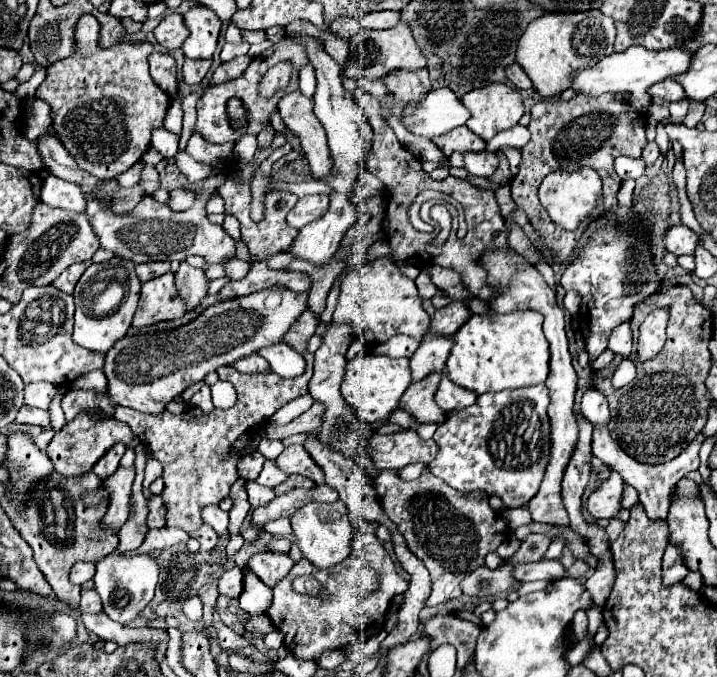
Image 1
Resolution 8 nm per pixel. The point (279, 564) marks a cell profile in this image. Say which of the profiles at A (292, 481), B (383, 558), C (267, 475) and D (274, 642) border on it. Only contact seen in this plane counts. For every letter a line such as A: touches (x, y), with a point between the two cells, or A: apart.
A: apart
B: touches (284, 575)
C: apart
D: apart

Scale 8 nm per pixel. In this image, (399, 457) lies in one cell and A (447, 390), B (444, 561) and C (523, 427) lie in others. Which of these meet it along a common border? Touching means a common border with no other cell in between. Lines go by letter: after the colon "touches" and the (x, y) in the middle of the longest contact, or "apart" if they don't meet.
A: apart
B: touches (388, 469)
C: touches (437, 452)

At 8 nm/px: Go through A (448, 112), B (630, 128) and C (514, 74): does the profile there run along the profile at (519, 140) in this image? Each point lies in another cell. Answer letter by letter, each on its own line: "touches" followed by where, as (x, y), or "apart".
A: apart
B: touches (529, 137)
C: apart

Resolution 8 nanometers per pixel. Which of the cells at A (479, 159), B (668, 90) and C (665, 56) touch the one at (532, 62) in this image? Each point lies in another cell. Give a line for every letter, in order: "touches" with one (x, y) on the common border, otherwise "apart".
A: apart
B: apart
C: touches (587, 68)

